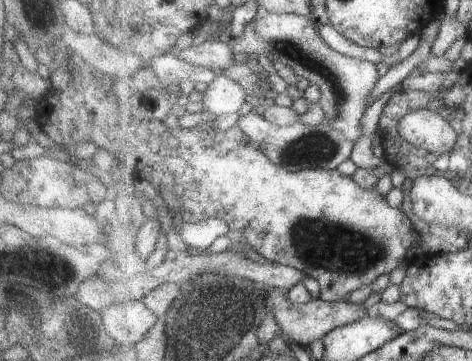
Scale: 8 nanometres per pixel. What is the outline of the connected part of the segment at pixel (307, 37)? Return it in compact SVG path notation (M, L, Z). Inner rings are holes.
M258 10L249 22L243 24L240 36L230 36L228 43L237 58L256 58L263 43L264 51L279 58L284 66L299 77L304 77L310 84L315 84L321 91L319 101L331 132L338 130L339 134L343 134L346 142L357 146L361 138L361 120L370 107L365 108L365 99L373 88L377 88L379 80L376 63L345 56L333 50L323 40L320 29L315 26L313 20L295 13L277 15Z

